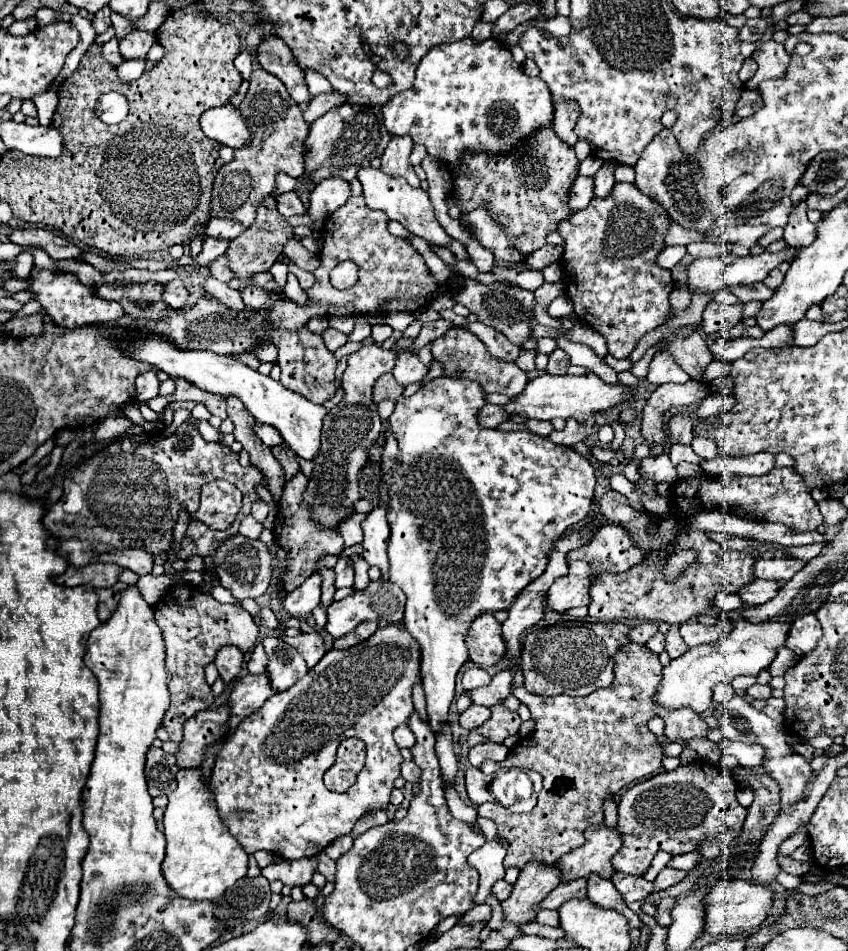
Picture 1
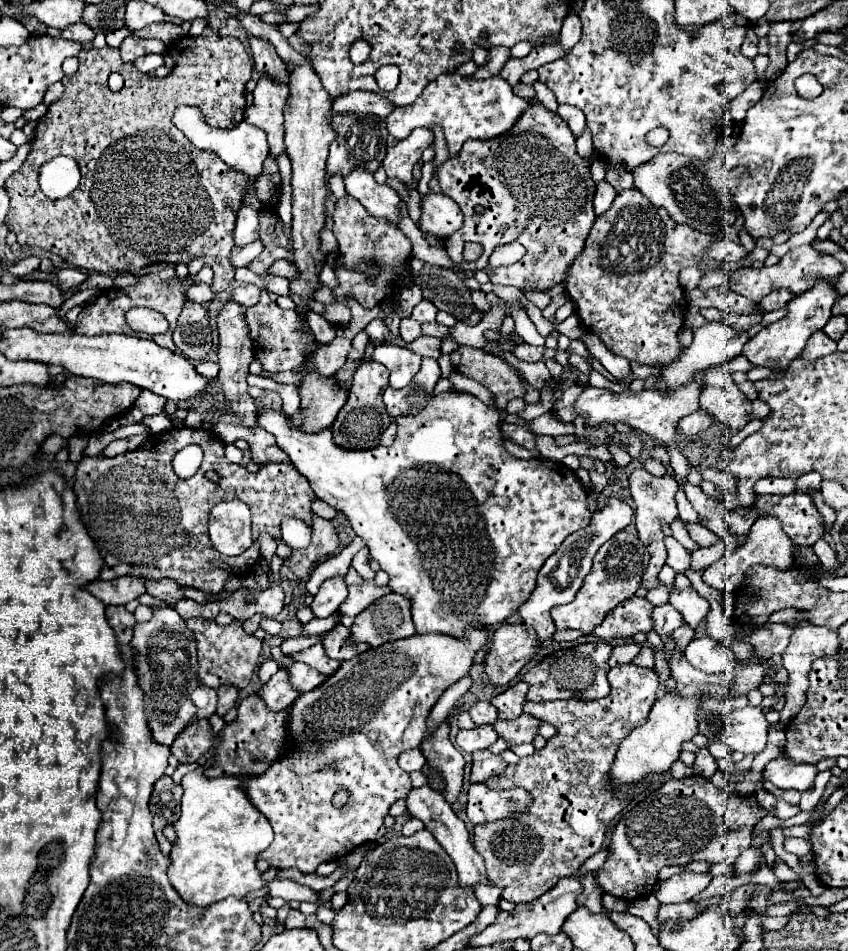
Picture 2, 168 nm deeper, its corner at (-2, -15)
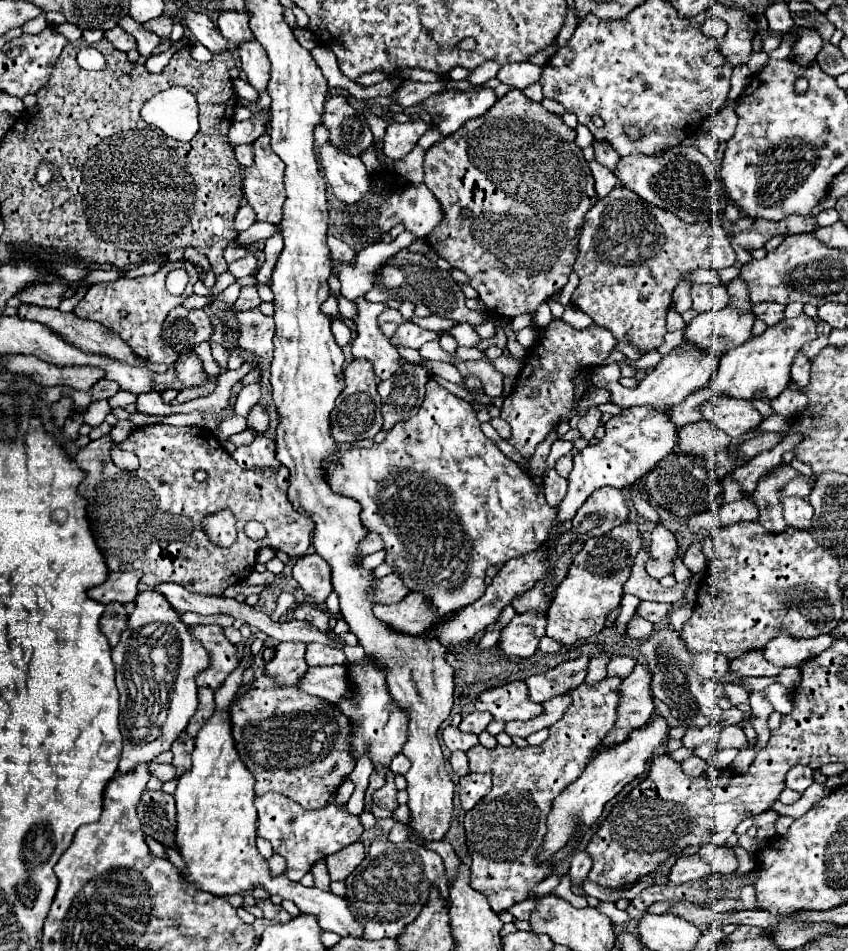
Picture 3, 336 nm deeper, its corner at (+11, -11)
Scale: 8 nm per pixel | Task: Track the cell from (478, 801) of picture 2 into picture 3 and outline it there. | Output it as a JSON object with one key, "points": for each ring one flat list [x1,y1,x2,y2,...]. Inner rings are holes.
{"points":[[466,774,460,778,458,784,458,798,462,802,464,810,470,810,476,806,488,792,490,792,492,774]]}

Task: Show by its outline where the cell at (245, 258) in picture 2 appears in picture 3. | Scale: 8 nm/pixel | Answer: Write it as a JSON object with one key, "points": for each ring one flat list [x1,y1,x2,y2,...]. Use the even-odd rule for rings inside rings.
{"points":[[254,222,248,230,240,232,236,240,238,240,242,246,248,246,248,244,254,244,254,242,258,242,258,240,268,240,268,238,274,236,276,232,278,232,278,226,274,226,274,224]]}

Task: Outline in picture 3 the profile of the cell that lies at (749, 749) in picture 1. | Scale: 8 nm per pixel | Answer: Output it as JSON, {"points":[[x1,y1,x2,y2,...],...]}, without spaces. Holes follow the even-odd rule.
{"points":[[794,766,788,776,786,776,786,786,796,790,796,792,804,792,810,784,814,782,814,770,806,768,806,766]]}

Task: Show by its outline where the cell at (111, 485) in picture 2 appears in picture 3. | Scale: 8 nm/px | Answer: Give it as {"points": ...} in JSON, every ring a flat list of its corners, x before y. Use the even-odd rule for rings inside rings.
{"points":[[152,424,146,428,136,428,132,434,120,444,122,450,130,450,140,458,140,468,126,476,126,472,112,466,110,460,112,438,104,436,92,440,76,454,76,464,86,472,84,482,80,484,80,494,88,500,88,520,92,526,92,534,96,538,98,548,106,558,106,566,110,572,118,570,142,570,142,584,154,588,162,582,174,582,184,586,188,592,198,594,222,594,228,586,234,586,250,576,256,566,256,554,260,548,270,546,274,550,282,550,288,556,306,554,312,542,312,520,294,512,292,504,286,500,288,490,288,472,284,466,272,468,240,468,232,456,220,446,214,432,206,428,176,428,166,424],[204,470,208,478,204,482,194,480,194,472],[230,510,238,518,238,536,232,546,220,548,212,544,202,528,202,518,212,512],[250,520,256,520,266,526,268,534,264,540,250,540,244,532,244,526]]}

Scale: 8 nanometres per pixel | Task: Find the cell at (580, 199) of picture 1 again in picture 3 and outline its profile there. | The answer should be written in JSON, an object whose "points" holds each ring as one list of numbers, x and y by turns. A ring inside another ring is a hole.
{"points":[[592,160,590,162,590,168,592,168,592,174,594,174,594,180,596,180,596,192,598,192,598,198,604,198,606,194,610,194,618,182,614,170,602,166,600,162]]}

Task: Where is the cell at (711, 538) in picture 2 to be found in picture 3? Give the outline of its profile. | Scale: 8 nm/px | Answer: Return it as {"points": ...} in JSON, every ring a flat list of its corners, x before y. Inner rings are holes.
{"points":[[696,540,684,554,684,564,688,566,688,570,692,574,704,574,706,572,706,560,702,556,702,550,700,550,700,540]]}

